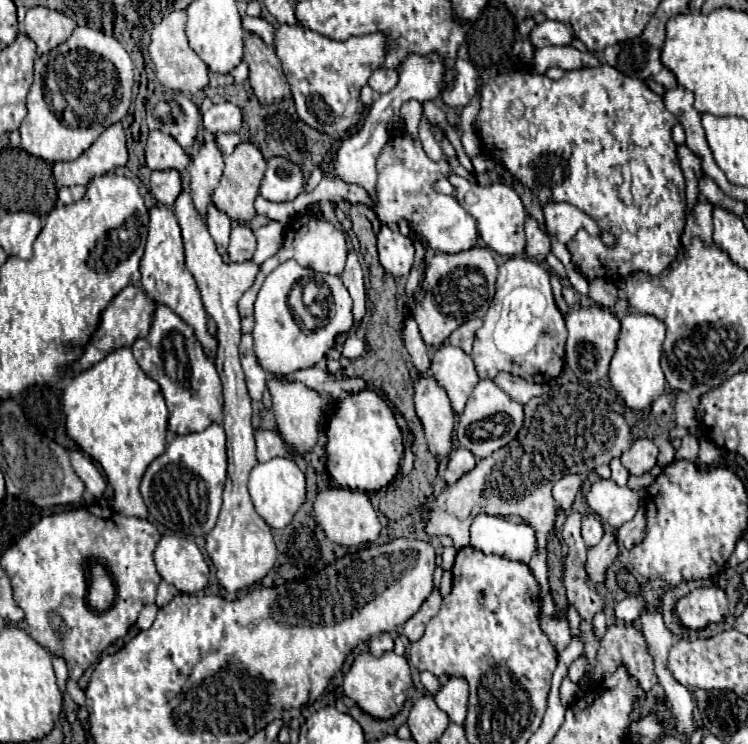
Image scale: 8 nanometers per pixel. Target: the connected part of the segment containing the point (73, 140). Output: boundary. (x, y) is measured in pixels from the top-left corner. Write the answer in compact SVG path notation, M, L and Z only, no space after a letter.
M76 28L66 42L34 60L28 114L20 126L22 148L50 164L76 160L108 126L126 116L132 86L132 60L122 44L100 30Z

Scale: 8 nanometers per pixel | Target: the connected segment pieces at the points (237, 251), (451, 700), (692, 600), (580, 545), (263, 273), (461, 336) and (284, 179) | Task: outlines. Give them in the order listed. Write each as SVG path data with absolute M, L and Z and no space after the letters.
M236 224L230 234L230 246L228 246L230 260L236 264L252 260L254 250L256 250L256 238L254 238L250 226Z
M452 676L434 700L438 708L442 708L450 716L452 722L464 724L468 708L468 682L462 676Z
M704 586L688 592L676 602L676 614L684 628L702 630L708 624L720 624L730 614L728 594L720 586Z
M572 510L564 522L562 538L568 544L568 556L566 556L566 574L564 574L564 586L568 602L578 610L584 622L590 622L594 614L604 610L604 596L590 588L586 582L586 544L580 534L580 512Z
M304 214L300 218L296 218L288 230L286 230L286 240L282 244L282 248L272 256L268 258L262 266L260 266L260 272L256 276L256 282L252 284L252 288L240 298L238 302L238 310L240 310L240 316L250 316L252 314L252 306L254 306L254 300L256 300L256 294L264 282L264 278L282 262L294 258L300 266L306 266L306 268L312 268L314 272L322 272L322 274L342 274L344 270L344 262L346 262L346 254L348 254L348 248L346 248L346 238L344 238L344 232L338 230L334 224L330 222L324 222L324 220L318 220L316 216L312 214Z
M468 320L468 322L464 322L460 328L456 328L452 334L450 334L450 338L448 338L448 342L452 344L452 346L458 346L458 348L462 348L466 354L472 350L472 342L474 342L474 334L476 334L476 330L482 326L482 320Z
M274 156L268 160L268 168L260 186L260 196L270 202L286 202L294 200L304 188L304 178L300 168L292 164L292 160L284 160L284 156Z

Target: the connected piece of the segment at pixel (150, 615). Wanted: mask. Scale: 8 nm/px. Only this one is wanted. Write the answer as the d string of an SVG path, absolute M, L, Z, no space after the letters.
M146 604L146 606L142 608L138 620L136 620L136 626L138 626L140 630L150 628L152 622L154 622L154 618L156 618L156 612L158 612L158 606L156 606L156 604Z

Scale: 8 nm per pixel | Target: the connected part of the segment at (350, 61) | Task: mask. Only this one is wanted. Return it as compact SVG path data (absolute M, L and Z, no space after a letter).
M280 24L274 36L274 50L292 88L296 114L300 120L336 142L350 136L352 128L360 124L364 114L360 90L366 86L370 74L382 66L384 44L384 34L368 34L346 42L336 42L304 26Z

